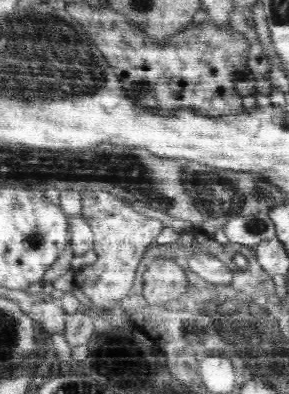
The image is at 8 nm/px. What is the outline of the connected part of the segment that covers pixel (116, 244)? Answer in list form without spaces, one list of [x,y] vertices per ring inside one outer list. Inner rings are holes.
[[[81,192],[82,213],[94,233],[93,249],[97,259],[75,273],[75,286],[82,289],[88,300],[102,309],[112,309],[130,292],[136,276],[136,268],[148,246],[162,232],[159,219],[138,214],[126,200],[111,192]]]

